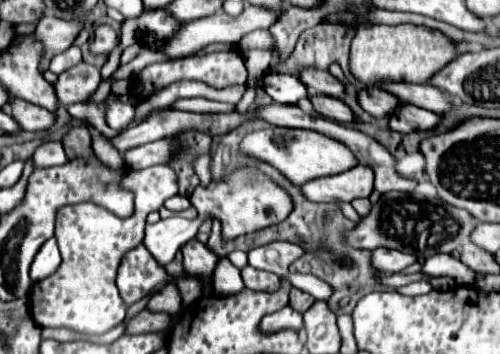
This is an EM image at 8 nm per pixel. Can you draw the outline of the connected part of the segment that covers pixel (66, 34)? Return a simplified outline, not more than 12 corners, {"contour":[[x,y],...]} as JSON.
{"contour":[[43,16],[35,38],[45,46],[41,70],[71,46],[85,24]]}

